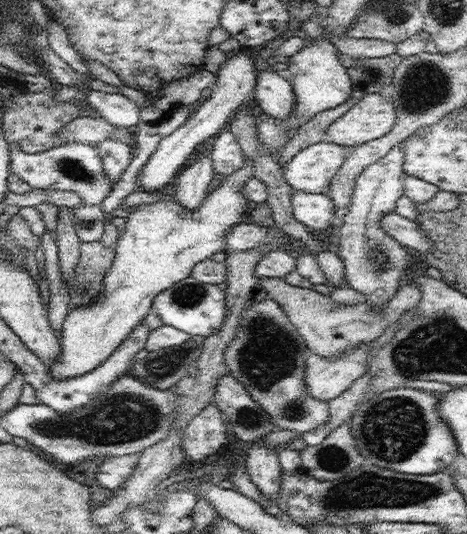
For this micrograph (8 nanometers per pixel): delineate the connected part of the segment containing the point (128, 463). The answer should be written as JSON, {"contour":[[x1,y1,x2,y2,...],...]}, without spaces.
{"contour":[[139,453,126,454,125,456,114,456,105,459,99,466,96,480,104,488,119,490,120,486,133,474,139,460]]}

